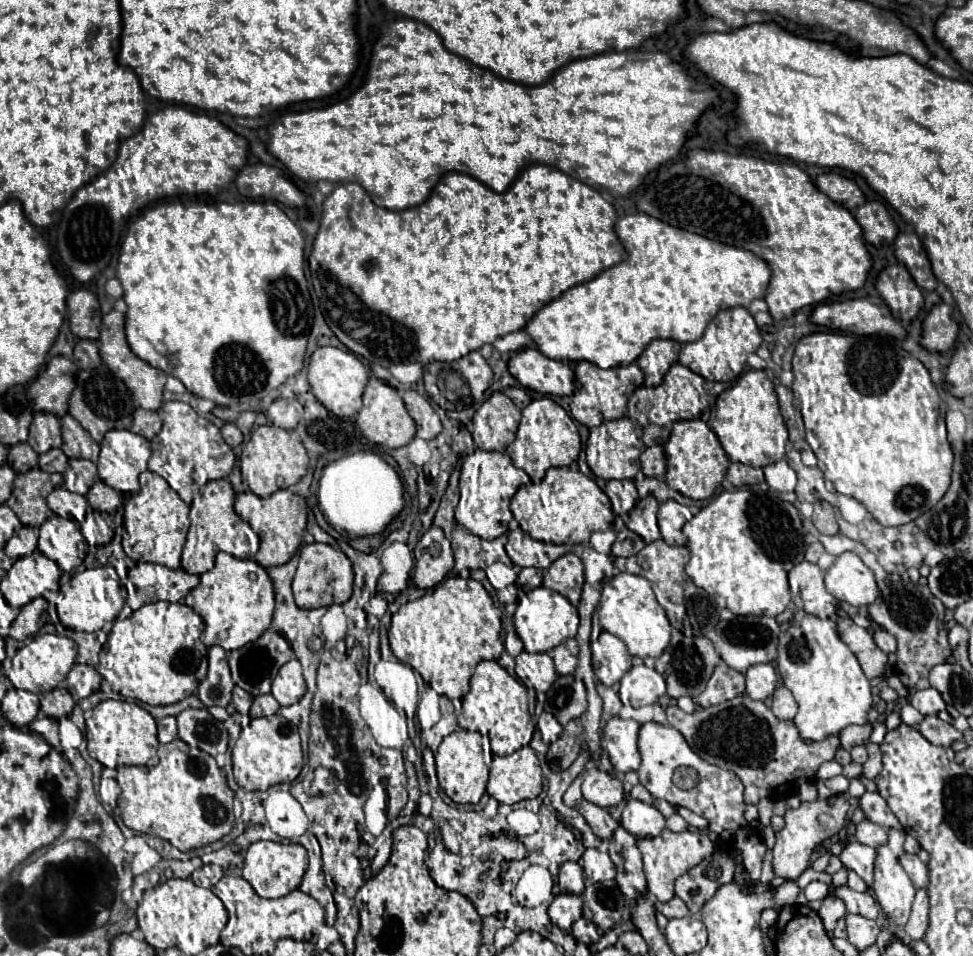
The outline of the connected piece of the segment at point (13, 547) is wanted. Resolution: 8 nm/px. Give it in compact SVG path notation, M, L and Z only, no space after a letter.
M22 526L18 532L14 532L14 536L8 540L4 552L16 560L20 556L26 556L26 554L32 554L36 550L36 544L38 544L38 536L34 534L34 530L30 526Z

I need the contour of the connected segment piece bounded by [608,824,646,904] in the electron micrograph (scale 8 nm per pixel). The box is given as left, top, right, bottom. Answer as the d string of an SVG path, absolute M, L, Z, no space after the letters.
M620 824L608 842L610 842L610 858L618 870L618 876L616 876L618 888L626 896L626 902L632 904L638 892L646 892L642 854L636 846L636 836L632 836Z

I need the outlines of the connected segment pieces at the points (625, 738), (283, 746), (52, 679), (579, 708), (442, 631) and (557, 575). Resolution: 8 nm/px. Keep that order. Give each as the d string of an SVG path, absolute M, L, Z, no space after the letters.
M620 716L608 720L602 730L602 746L618 772L638 770L640 766L640 754L636 746L638 730L640 724L636 720L624 720Z
M274 714L270 718L254 718L240 732L240 738L232 748L232 762L234 778L238 786L246 790L268 790L274 784L294 782L304 766L298 728L280 714Z
M38 634L30 642L26 642L16 656L12 658L12 669L7 674L10 682L16 689L28 690L34 694L54 690L70 672L70 668L76 664L76 642L66 636L56 634Z
M558 676L554 686L546 692L546 710L558 718L562 726L566 726L572 718L578 718L586 712L586 688L576 682L574 676Z
M446 578L434 590L418 600L406 602L392 616L388 640L394 656L410 664L426 684L438 694L464 698L468 694L468 680L482 660L498 660L504 646L500 642L500 616L484 586L472 578Z
M564 554L556 562L552 562L552 566L542 572L542 576L546 588L560 592L574 606L578 604L584 584L584 570L582 570L582 560L576 554Z

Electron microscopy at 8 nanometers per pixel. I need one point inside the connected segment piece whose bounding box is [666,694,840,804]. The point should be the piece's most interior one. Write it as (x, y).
(769, 756)

